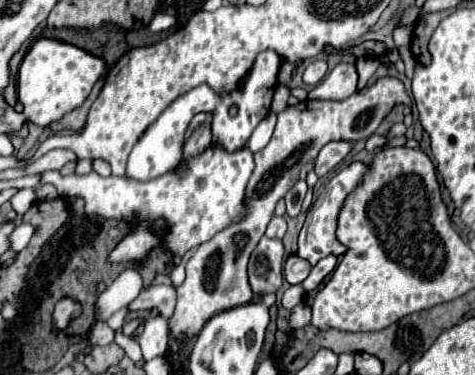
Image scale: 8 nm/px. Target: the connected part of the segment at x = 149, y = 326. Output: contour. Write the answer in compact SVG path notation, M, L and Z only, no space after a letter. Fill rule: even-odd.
M162 315L150 317L144 323L144 331L138 337L144 359L154 359L158 355L166 355L168 351L168 321Z

